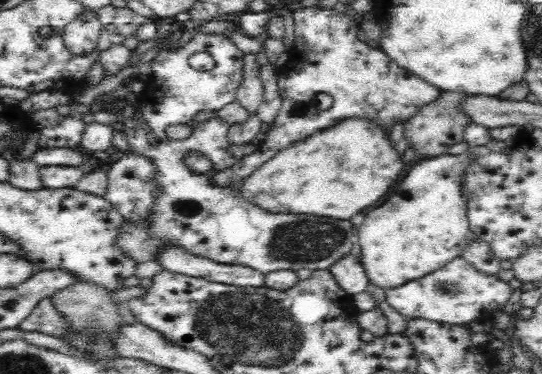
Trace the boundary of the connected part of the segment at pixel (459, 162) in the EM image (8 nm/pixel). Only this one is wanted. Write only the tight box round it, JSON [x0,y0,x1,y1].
[360,151,472,290]

